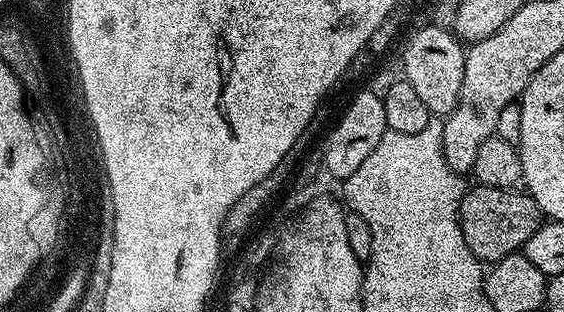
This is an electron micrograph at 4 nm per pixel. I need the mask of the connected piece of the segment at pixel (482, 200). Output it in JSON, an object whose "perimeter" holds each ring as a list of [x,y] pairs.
{"perimeter":[[[468,187],[459,204],[459,225],[465,246],[480,262],[494,262],[520,251],[531,235],[545,222],[537,202],[523,190]]]}

